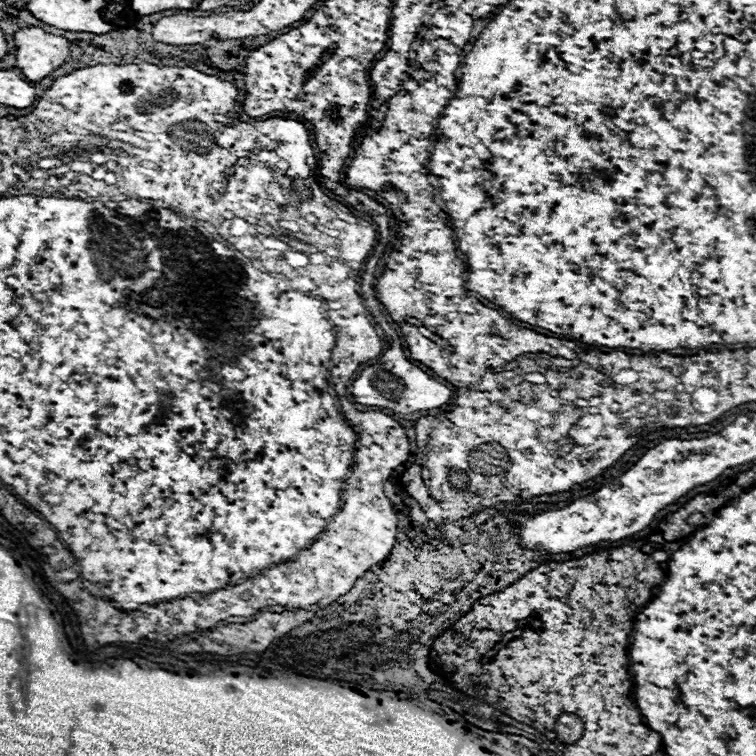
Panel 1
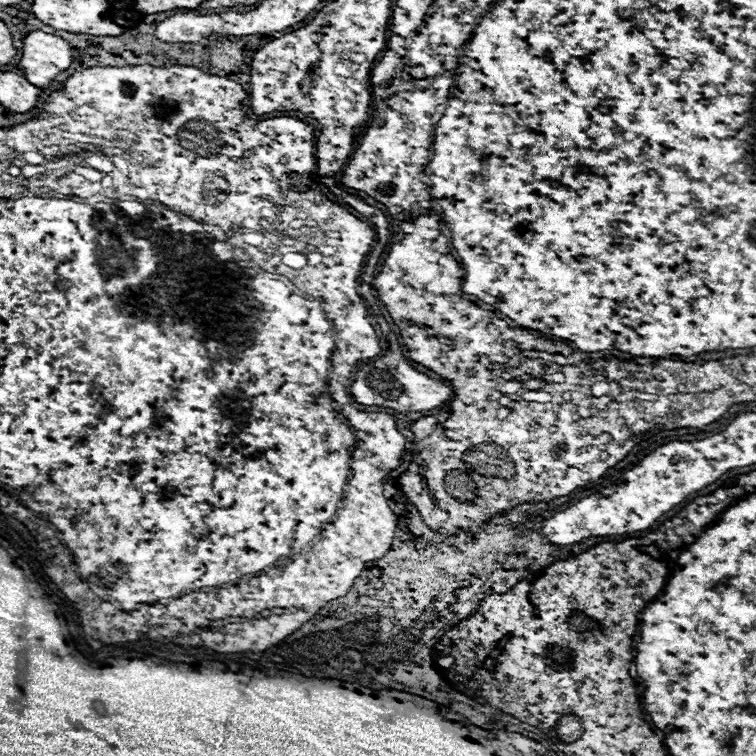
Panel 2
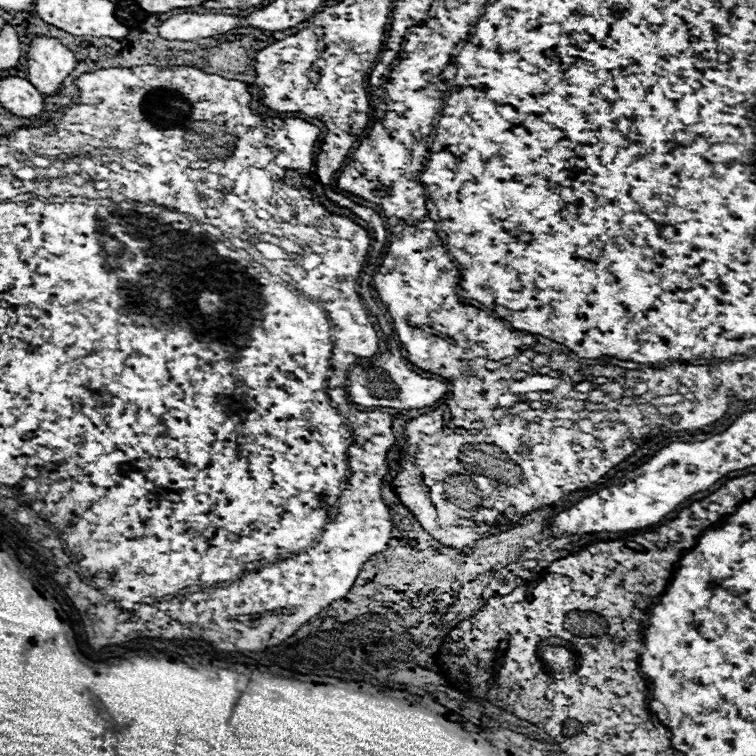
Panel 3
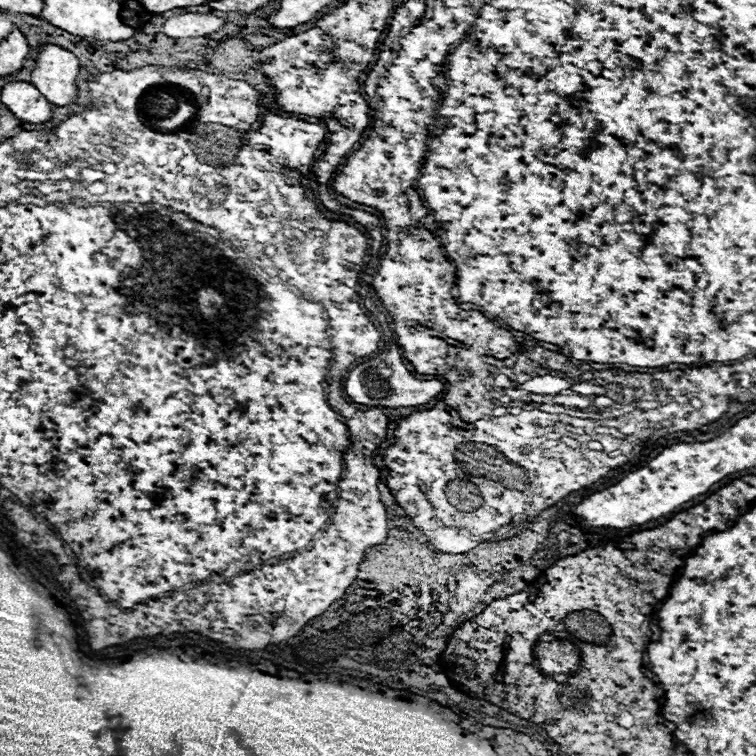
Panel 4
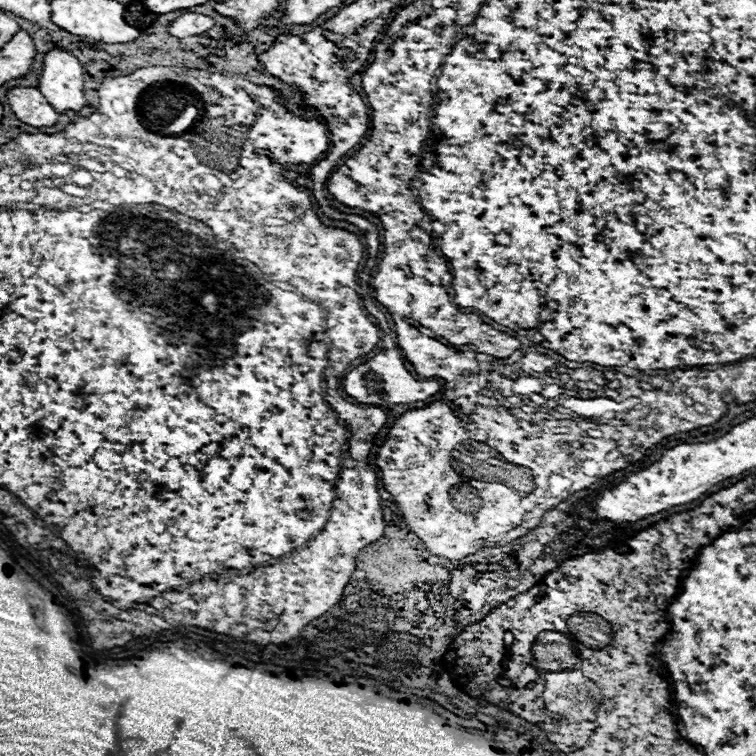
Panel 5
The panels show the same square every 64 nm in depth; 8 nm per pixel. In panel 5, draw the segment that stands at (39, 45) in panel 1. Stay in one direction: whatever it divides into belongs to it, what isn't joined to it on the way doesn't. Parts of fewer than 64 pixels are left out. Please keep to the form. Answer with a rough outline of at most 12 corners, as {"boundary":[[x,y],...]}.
{"boundary":[[64,50],[46,54],[38,88],[56,112],[88,104],[84,70]]}

